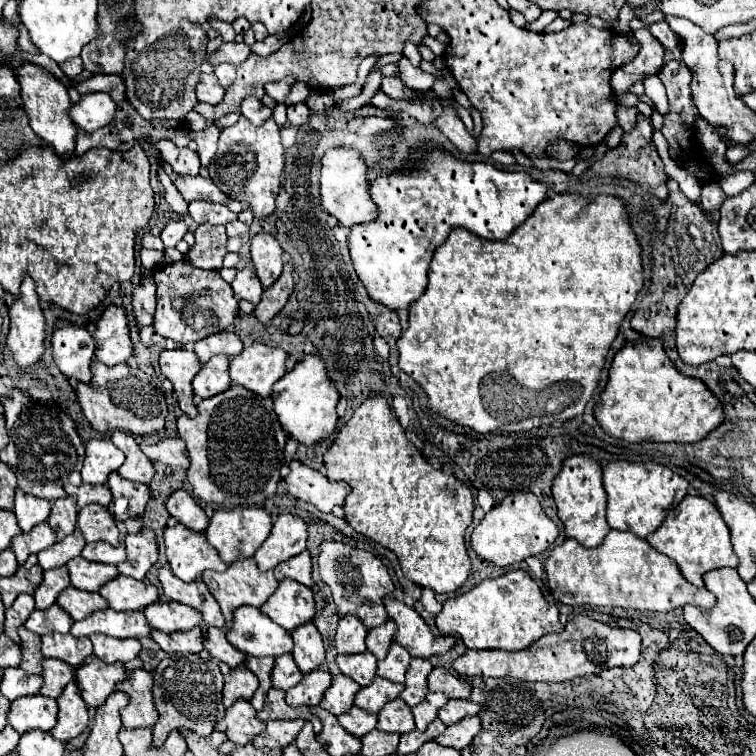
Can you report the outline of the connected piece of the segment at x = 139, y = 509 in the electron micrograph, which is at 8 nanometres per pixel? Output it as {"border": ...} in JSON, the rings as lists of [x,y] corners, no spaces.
{"border":[[[113,472],[109,476],[109,488],[113,492],[113,498],[121,498],[125,496],[129,500],[129,518],[139,518],[145,510],[145,504],[149,502],[149,486],[139,484],[139,482],[131,482],[131,480],[123,480],[117,472]]]}

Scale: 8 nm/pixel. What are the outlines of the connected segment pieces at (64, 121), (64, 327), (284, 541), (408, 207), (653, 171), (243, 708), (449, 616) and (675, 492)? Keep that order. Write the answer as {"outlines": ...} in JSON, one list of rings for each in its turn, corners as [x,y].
{"outlines":[[[[33,64],[21,66],[17,70],[17,80],[21,84],[21,104],[23,104],[23,110],[29,116],[29,126],[35,130],[35,134],[39,138],[45,140],[45,144],[49,148],[53,148],[57,152],[57,156],[61,156],[63,160],[73,158],[75,156],[77,126],[69,118],[71,100],[69,100],[67,88],[51,72],[47,72],[41,66],[33,66]]],[[[67,320],[57,322],[53,334],[53,360],[57,368],[67,376],[83,384],[91,384],[91,362],[95,354],[95,342],[85,328],[77,328]]],[[[281,514],[273,522],[271,536],[265,544],[255,552],[255,560],[261,572],[273,570],[277,564],[297,556],[305,550],[307,542],[307,526],[299,516]]],[[[435,144],[417,150],[415,158],[419,160],[419,164],[415,166],[415,174],[407,176],[395,172],[391,176],[383,176],[371,182],[369,196],[375,202],[379,216],[373,222],[353,226],[347,238],[353,268],[357,272],[357,278],[367,288],[367,296],[393,312],[407,310],[425,292],[431,256],[435,248],[445,242],[453,228],[465,228],[483,240],[505,240],[533,214],[541,200],[547,198],[545,186],[541,182],[531,180],[525,172],[501,172],[485,162],[469,164],[453,158],[441,146]]],[[[643,114],[637,116],[637,126],[633,132],[625,132],[623,140],[617,148],[609,148],[605,152],[605,156],[601,160],[597,160],[589,170],[587,176],[595,176],[595,178],[605,178],[605,176],[615,176],[615,178],[625,178],[631,180],[635,184],[639,184],[647,194],[659,198],[661,202],[667,200],[667,174],[663,170],[663,160],[659,158],[655,144],[651,140],[653,136],[653,126],[649,122],[649,118],[645,118]]],[[[237,700],[215,729],[225,732],[237,746],[245,746],[253,740],[253,736],[265,730],[265,722],[257,720],[257,712],[253,712],[253,706],[247,700]]],[[[513,570],[499,578],[483,580],[469,592],[449,598],[435,616],[435,624],[441,634],[459,636],[467,648],[509,652],[519,652],[541,636],[563,630],[559,610],[553,604],[547,604],[539,586],[525,570]]],[[[609,462],[603,470],[603,486],[607,492],[607,524],[619,532],[633,532],[639,538],[655,532],[665,520],[669,508],[675,508],[687,494],[689,482],[667,466],[655,462]]]]}

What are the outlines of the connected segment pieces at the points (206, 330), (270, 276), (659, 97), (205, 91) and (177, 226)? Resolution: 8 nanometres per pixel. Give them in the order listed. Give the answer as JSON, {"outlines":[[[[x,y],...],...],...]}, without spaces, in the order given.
{"outlines":[[[[175,262],[155,272],[157,310],[153,328],[157,334],[179,344],[193,344],[211,334],[225,332],[239,316],[239,300],[217,270],[199,270],[189,262]]],[[[255,234],[251,238],[251,256],[263,288],[269,288],[281,276],[281,270],[283,270],[281,254],[283,250],[273,236]]],[[[649,76],[649,80],[645,82],[645,92],[647,92],[647,96],[655,102],[657,112],[659,112],[661,116],[665,116],[665,114],[669,112],[669,104],[667,104],[667,94],[665,94],[663,82],[661,82],[659,78],[655,78],[655,76]]],[[[201,74],[201,80],[197,84],[197,100],[205,104],[219,104],[223,100],[223,88],[217,84],[215,74]]],[[[177,220],[177,222],[169,222],[163,232],[161,232],[161,240],[163,244],[169,248],[169,246],[175,246],[179,240],[183,240],[185,232],[187,232],[187,224],[183,220]]]]}

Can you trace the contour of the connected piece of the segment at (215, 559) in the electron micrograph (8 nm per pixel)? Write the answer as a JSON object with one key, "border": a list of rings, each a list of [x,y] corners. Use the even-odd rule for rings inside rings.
{"border":[[[183,524],[165,528],[165,554],[173,574],[185,582],[195,582],[205,570],[227,570],[227,564],[205,540],[205,534],[197,534]]]}

